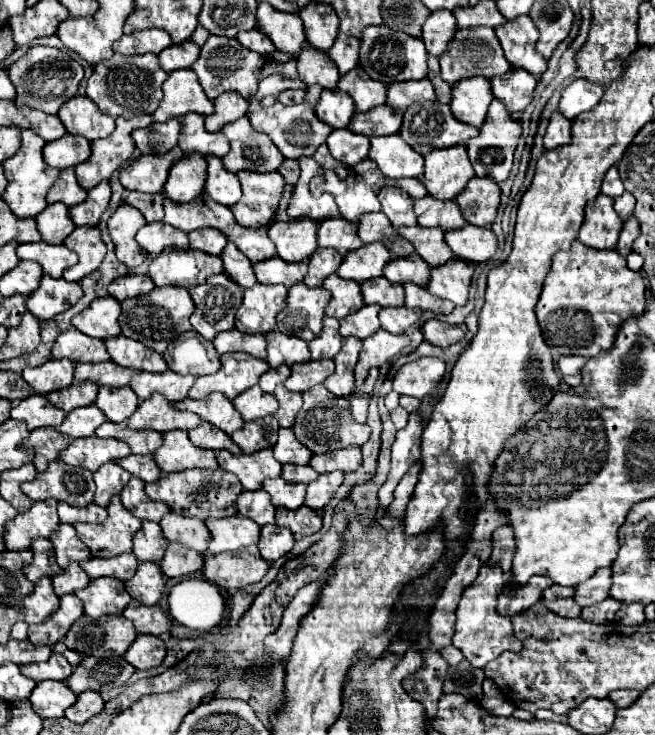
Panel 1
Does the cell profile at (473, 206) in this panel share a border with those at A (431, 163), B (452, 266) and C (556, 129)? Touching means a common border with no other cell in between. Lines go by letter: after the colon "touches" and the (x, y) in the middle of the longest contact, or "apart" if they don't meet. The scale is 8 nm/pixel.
A: touches (465, 187)
B: apart
C: apart

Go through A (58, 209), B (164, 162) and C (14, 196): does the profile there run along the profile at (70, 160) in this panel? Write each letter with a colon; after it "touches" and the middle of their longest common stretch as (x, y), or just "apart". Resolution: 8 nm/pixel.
A: apart
B: apart
C: touches (46, 162)

